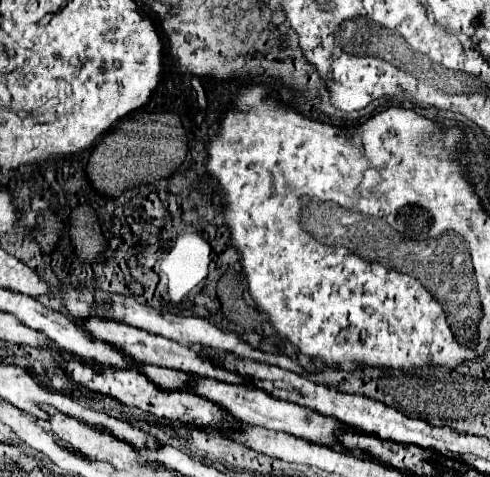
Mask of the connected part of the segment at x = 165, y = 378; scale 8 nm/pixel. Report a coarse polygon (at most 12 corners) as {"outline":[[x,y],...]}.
{"outline":[[156,365],[140,367],[166,391],[186,391],[188,373]]}

